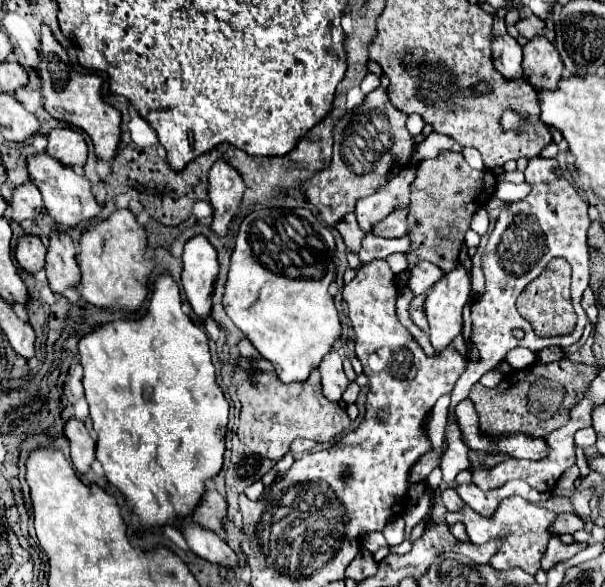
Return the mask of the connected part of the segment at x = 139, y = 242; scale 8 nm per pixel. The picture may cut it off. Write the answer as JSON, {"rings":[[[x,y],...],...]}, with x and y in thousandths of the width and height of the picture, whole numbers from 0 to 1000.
{"rings":[[[192,358],[175,375],[149,382],[132,402],[132,433],[126,436],[136,474],[126,497],[155,521],[202,521],[225,532],[241,508],[241,477],[255,457],[251,443],[238,443],[241,392],[225,378],[215,358]]]}

